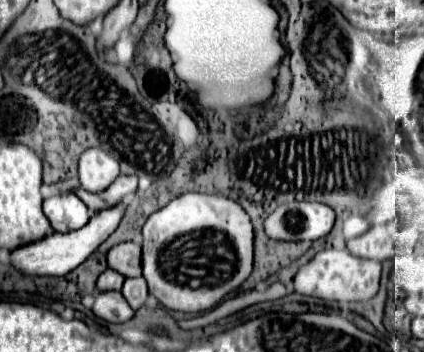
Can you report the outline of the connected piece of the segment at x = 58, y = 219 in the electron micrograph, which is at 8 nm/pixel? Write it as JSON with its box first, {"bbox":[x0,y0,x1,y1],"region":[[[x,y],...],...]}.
{"bbox":[43,193,91,233],"region":[[[63,193],[45,199],[43,213],[57,233],[69,233],[81,229],[91,215],[87,205],[75,193]]]}

